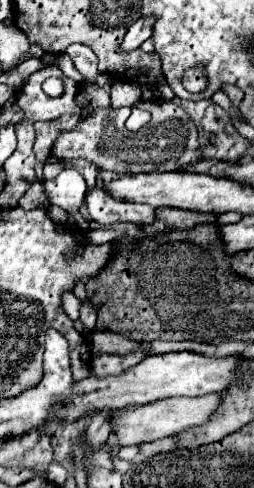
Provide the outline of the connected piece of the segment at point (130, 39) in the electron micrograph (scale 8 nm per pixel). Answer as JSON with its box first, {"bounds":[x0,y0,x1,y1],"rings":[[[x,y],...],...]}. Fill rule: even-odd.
{"bounds":[119,18,153,52],"rings":[[[139,18],[125,34],[119,50],[121,52],[131,52],[135,48],[139,48],[149,36],[151,36],[151,28],[153,28],[153,20],[145,20],[145,18]]]}

